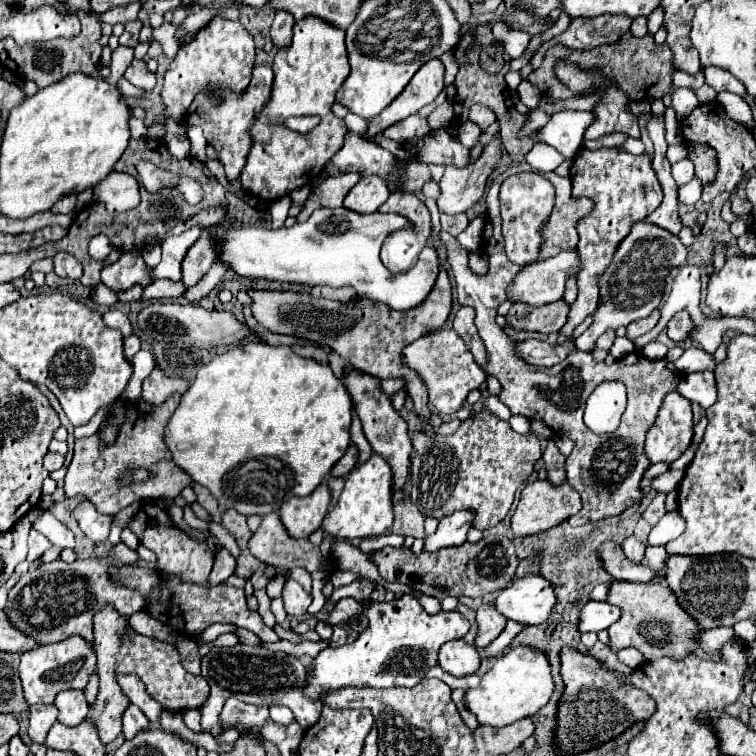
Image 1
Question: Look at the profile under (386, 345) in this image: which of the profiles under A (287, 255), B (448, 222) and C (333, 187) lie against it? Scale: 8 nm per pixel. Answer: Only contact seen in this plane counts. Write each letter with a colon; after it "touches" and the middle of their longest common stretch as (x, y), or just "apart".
A: touches (406, 309)
B: apart
C: apart

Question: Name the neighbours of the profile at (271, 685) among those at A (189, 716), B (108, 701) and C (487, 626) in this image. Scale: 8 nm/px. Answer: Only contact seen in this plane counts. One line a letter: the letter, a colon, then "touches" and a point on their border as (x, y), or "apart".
A: touches (200, 719)
B: touches (209, 689)
C: apart

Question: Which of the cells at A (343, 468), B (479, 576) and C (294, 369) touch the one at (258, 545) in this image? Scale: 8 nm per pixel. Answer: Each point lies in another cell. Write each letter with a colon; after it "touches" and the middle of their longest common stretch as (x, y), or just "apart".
A: apart
B: apart
C: touches (270, 511)

